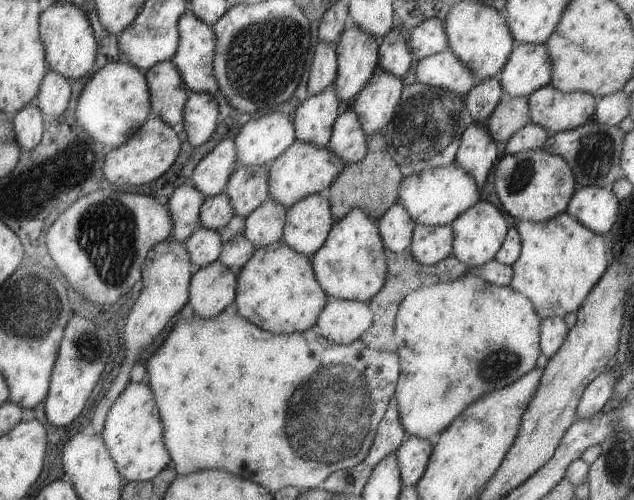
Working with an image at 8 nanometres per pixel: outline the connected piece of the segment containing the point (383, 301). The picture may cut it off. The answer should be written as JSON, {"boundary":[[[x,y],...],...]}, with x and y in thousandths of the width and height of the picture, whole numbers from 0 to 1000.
{"boundary":[[[607,500],[609,548],[604,570],[595,586],[579,604],[587,626],[585,662],[579,662],[579,670],[585,670],[585,678],[604,678],[604,682],[582,682],[582,698],[598,698],[603,704],[620,704],[625,690],[620,682],[621,670],[621,634],[632,600],[653,578],[664,572],[685,570],[691,562],[686,550],[688,528],[667,530],[661,526],[650,506],[642,500],[631,504],[618,504]]]}

